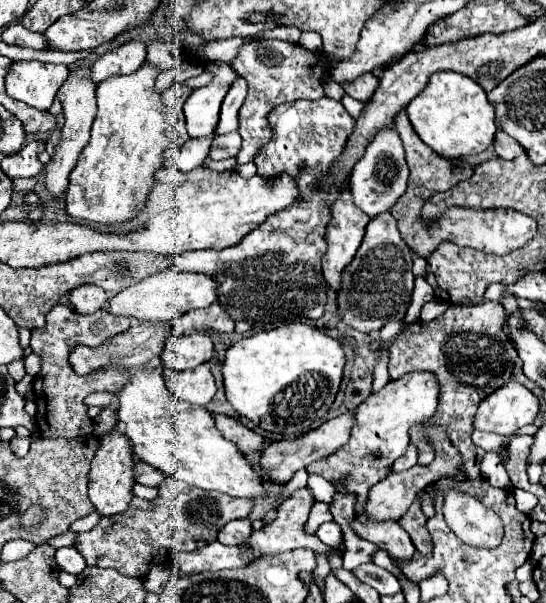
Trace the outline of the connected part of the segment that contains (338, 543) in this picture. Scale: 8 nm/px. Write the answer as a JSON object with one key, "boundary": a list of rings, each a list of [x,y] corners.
{"boundary":[[[328,521],[324,523],[316,535],[330,547],[334,549],[340,549],[340,551],[346,551],[346,545],[344,545],[344,533],[342,533],[342,527],[336,523],[336,521]]]}

